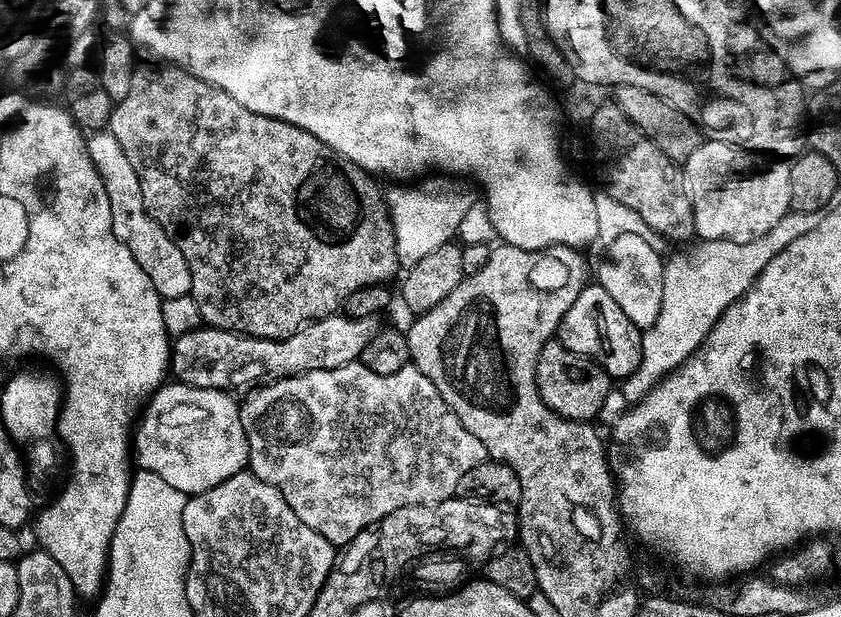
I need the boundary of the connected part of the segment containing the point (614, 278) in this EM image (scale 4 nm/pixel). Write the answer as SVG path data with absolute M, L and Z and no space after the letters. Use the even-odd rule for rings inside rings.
M622 234L618 238L607 241L604 257L600 260L600 269L595 269L595 279L602 286L602 290L606 290L606 294L610 294L610 298L614 298L614 302L618 302L618 307L626 313L626 318L630 318L630 322L634 322L637 328L643 330L649 328L654 322L654 318L658 316L658 310L662 304L662 278L664 277L665 257L654 246L650 246L650 242L646 242L646 238L638 238L638 234Z

